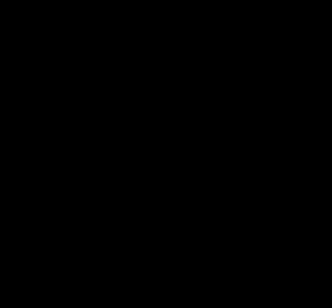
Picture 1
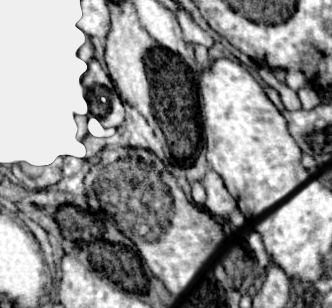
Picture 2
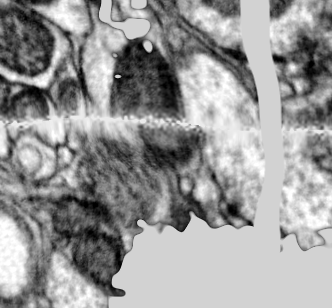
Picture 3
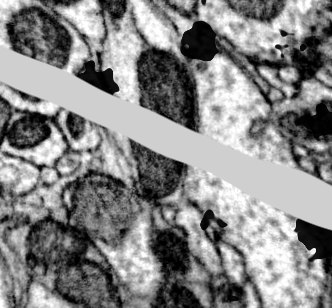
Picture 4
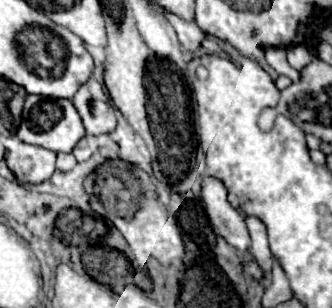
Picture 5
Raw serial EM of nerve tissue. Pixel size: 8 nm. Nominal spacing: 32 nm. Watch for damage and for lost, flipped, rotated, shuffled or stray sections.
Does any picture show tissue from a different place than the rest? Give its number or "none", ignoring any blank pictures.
none

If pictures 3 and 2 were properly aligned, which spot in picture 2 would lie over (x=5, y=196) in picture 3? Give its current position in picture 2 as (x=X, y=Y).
(x=7, y=202)

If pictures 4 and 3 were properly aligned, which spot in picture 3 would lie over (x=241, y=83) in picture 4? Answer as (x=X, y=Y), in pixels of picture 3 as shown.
(x=229, y=81)

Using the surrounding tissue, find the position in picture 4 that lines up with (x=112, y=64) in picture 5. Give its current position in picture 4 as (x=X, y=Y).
(x=110, y=59)

